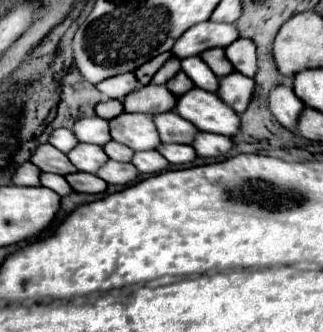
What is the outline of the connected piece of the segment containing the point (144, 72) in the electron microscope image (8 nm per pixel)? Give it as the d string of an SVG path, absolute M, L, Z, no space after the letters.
M165 52L165 54L159 54L159 56L155 56L153 60L149 60L149 62L145 62L143 66L139 66L137 68L137 72L135 72L135 76L137 76L137 80L141 82L141 84L149 84L151 82L151 78L155 76L155 72L169 60L169 58L173 58L173 54L171 52Z

